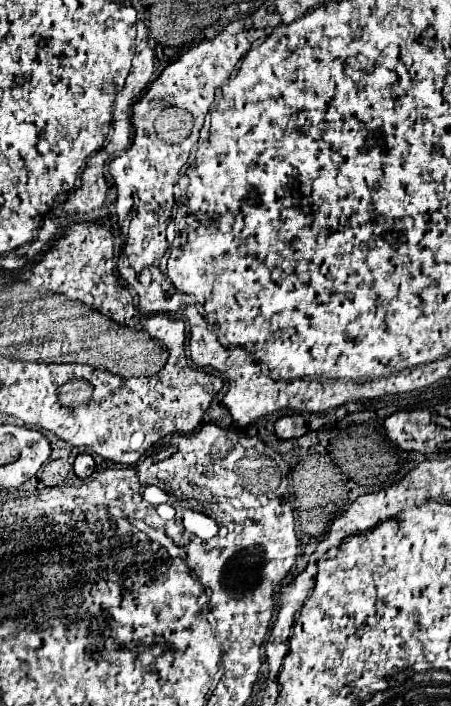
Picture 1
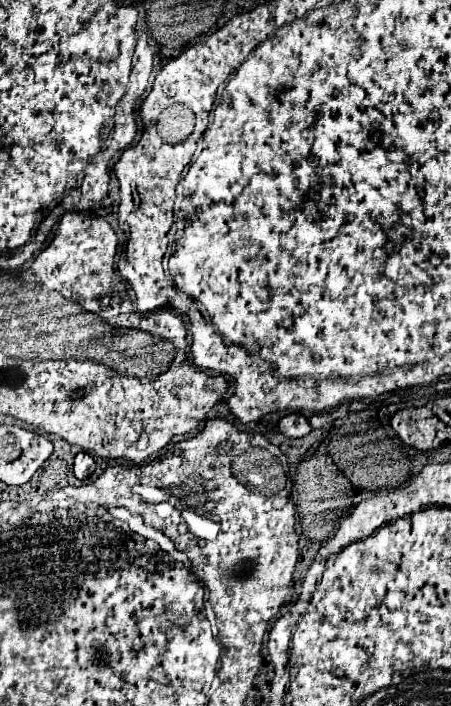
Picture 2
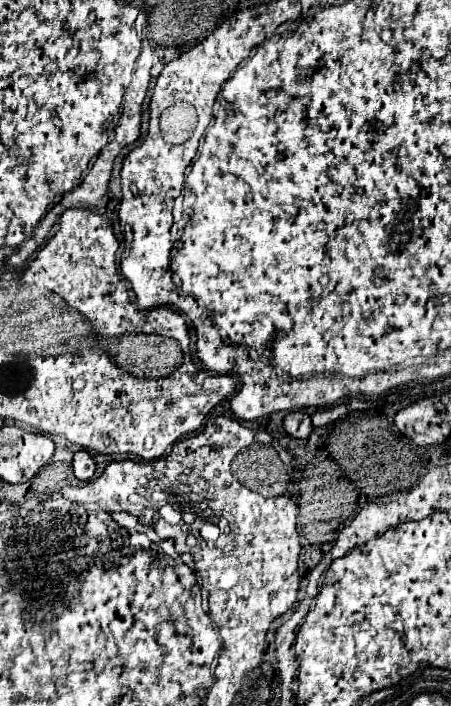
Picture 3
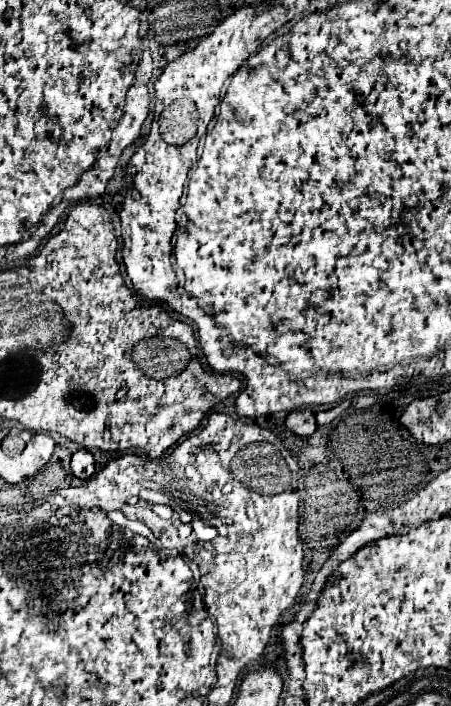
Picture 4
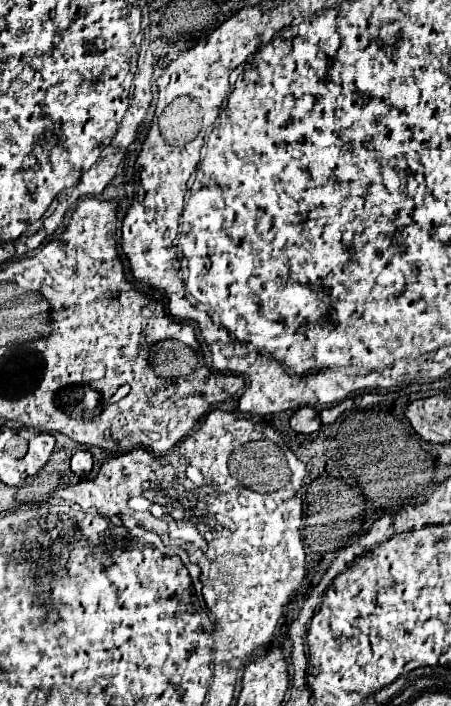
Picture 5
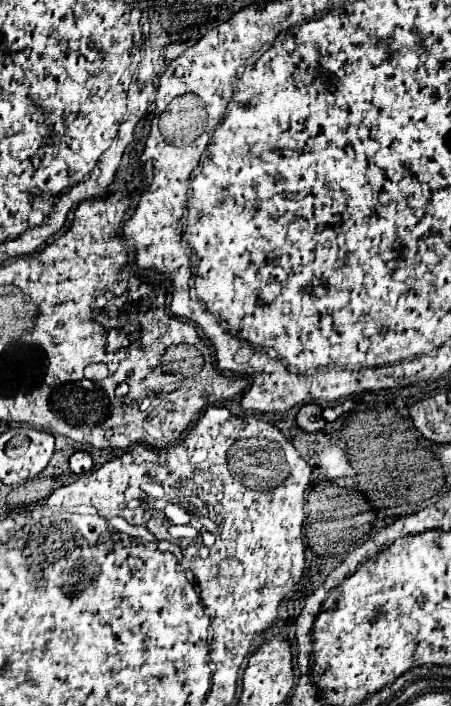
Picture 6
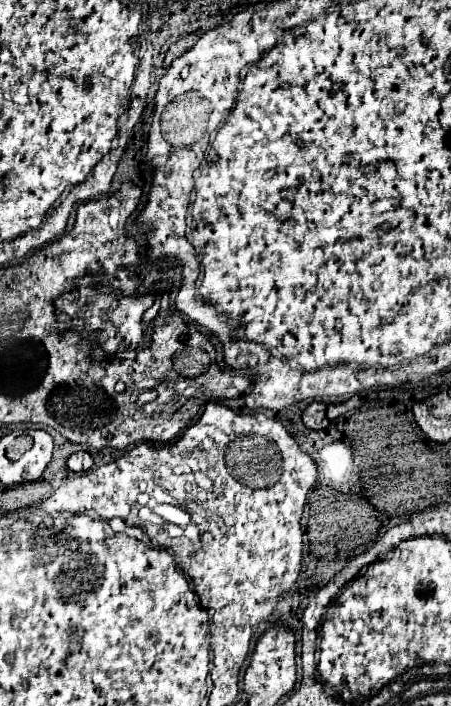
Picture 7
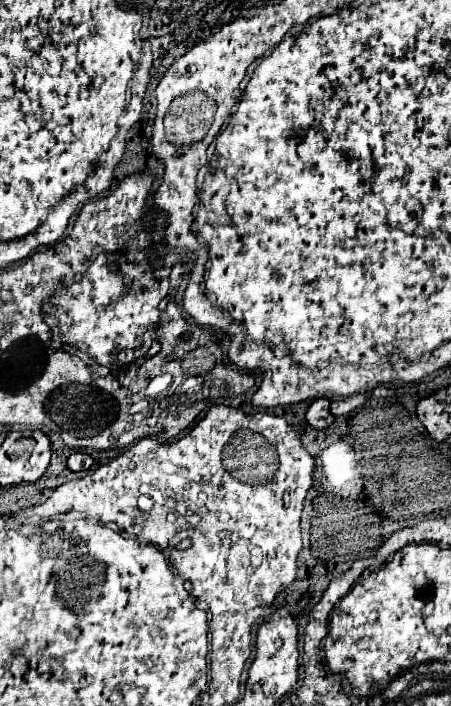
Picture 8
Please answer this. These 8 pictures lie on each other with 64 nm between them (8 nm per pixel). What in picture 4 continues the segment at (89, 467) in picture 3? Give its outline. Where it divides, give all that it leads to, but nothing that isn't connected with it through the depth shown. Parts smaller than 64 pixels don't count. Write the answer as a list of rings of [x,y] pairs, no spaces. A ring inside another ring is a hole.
[[[78,450],[72,456],[72,474],[80,480],[88,480],[94,474],[94,458],[88,450]]]

